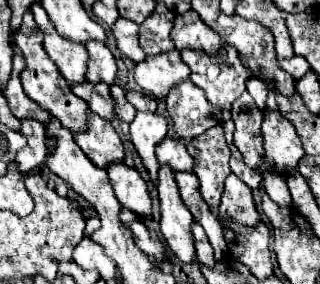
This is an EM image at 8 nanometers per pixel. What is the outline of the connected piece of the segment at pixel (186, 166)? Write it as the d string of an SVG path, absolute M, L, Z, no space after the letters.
M164 138L156 146L156 158L160 164L168 164L172 172L192 172L192 158L186 152L186 146L178 140Z

